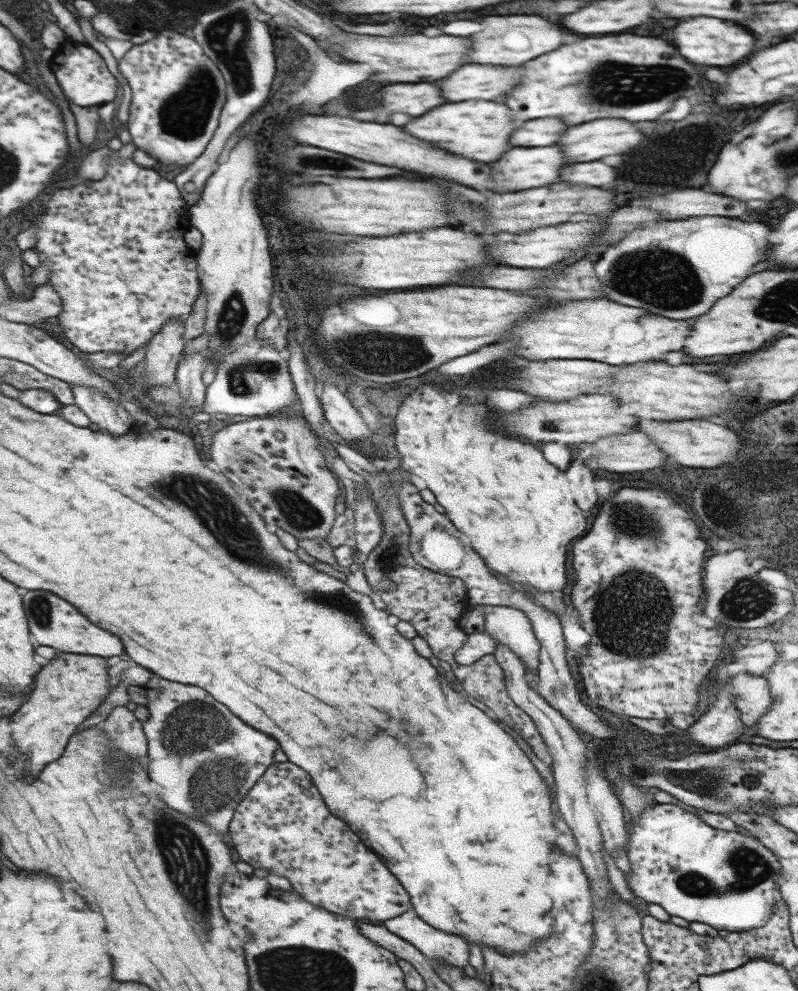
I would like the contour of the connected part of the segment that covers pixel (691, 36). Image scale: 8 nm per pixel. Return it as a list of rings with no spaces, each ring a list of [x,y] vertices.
[[[696,16],[696,18],[688,18],[684,22],[678,22],[672,28],[672,40],[670,40],[678,52],[682,52],[682,56],[686,56],[686,60],[690,60],[692,64],[704,64],[704,66],[732,66],[740,60],[744,60],[746,56],[750,56],[750,52],[754,50],[754,38],[736,24],[728,24],[724,20],[716,20],[716,18],[708,18],[708,16]]]

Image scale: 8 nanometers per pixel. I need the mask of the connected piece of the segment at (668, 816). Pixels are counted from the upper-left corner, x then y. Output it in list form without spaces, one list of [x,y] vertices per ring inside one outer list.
[[[683,805],[646,807],[628,836],[624,852],[630,862],[630,871],[625,873],[625,878],[636,896],[648,903],[660,904],[670,916],[680,916],[688,922],[703,922],[717,931],[742,932],[760,928],[769,922],[774,906],[782,900],[782,865],[766,845],[752,835],[710,828],[708,824],[702,824],[692,810],[684,812]]]

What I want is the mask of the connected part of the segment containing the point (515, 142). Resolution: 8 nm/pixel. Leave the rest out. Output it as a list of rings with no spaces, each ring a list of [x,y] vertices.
[[[530,120],[514,130],[510,136],[512,146],[552,146],[560,134],[566,130],[566,124],[560,120]]]

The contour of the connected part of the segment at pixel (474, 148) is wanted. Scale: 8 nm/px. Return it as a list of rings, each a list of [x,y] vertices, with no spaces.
[[[468,100],[468,102],[452,102],[432,108],[428,114],[418,116],[412,122],[404,124],[402,130],[414,138],[440,146],[450,154],[478,162],[494,162],[510,148],[508,136],[514,130],[514,124],[504,102]]]

